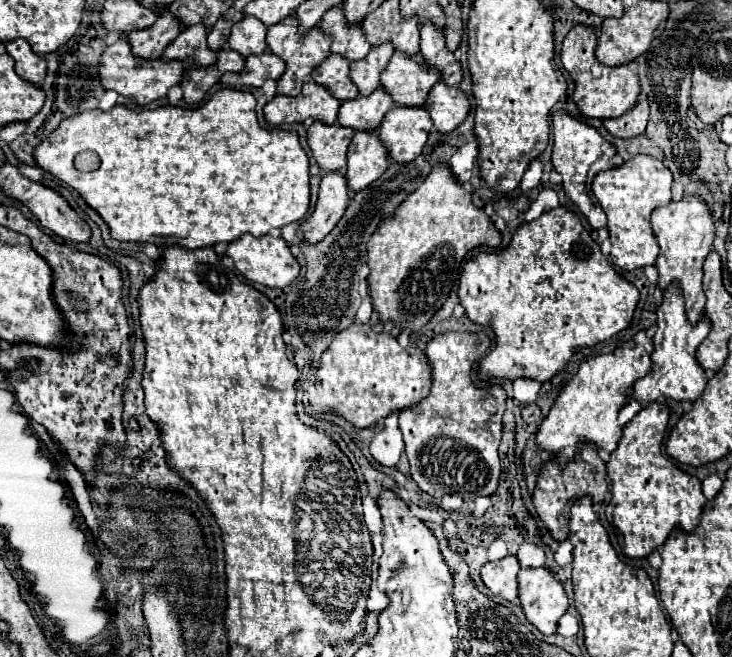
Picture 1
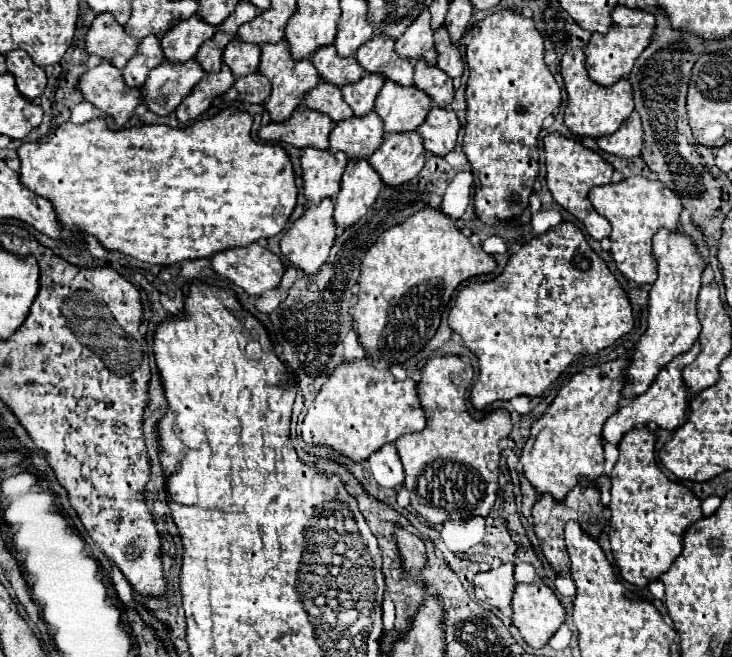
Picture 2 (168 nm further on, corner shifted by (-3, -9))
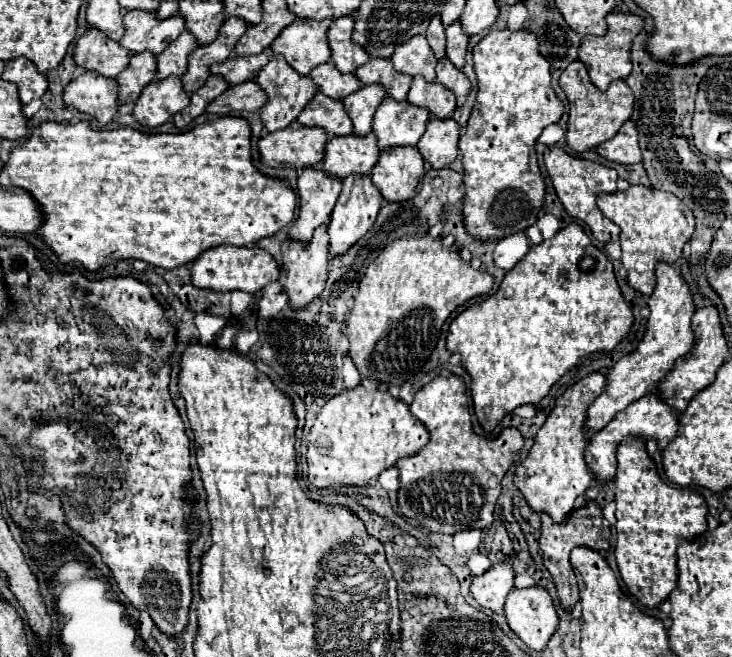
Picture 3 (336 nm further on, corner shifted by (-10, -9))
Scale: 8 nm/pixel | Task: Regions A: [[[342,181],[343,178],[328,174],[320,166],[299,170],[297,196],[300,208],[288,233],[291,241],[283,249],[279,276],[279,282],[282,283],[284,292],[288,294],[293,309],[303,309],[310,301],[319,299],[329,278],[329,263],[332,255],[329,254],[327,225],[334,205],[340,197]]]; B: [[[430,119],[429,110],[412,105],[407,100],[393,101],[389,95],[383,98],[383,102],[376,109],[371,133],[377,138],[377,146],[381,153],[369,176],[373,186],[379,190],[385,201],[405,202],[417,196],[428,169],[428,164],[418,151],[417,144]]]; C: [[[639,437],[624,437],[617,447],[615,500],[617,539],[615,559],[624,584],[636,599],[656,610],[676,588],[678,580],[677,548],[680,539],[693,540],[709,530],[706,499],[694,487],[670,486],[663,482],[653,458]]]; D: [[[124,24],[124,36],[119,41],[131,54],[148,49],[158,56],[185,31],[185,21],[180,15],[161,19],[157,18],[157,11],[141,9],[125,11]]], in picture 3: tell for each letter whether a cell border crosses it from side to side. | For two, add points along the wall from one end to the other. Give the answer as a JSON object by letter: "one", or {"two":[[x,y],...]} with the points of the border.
{"A":{"two":[[326,225],[324,223],[319,225],[307,241],[291,241]]},"B":{"two":[[416,146],[393,145],[390,148],[381,149]]},"C":"one","D":"one"}

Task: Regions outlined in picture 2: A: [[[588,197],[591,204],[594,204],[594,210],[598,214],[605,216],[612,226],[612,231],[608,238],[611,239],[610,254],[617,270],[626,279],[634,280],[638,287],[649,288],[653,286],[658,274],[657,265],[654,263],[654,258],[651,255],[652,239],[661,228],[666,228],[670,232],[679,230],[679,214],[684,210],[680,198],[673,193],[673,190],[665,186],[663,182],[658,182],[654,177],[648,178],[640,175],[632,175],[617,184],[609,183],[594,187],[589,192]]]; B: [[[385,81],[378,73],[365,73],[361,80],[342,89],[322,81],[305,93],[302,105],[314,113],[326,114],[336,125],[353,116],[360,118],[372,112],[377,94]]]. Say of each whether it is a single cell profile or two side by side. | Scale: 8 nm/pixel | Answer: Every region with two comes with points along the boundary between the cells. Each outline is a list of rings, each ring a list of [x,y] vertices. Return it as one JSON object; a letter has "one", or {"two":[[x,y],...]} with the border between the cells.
{"A":"one","B":{"two":[[340,89],[342,99],[353,115]]}}

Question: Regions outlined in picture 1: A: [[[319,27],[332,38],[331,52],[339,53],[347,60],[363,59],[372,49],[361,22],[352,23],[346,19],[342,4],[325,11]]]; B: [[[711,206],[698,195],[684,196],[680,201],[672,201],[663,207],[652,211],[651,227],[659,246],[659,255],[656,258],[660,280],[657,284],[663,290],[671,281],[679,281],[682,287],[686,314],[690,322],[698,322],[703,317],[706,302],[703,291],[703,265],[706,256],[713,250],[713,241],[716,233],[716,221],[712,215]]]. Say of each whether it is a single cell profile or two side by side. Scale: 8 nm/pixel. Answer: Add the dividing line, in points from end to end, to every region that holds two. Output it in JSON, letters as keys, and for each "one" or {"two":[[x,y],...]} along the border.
{"A":"one","B":"one"}

